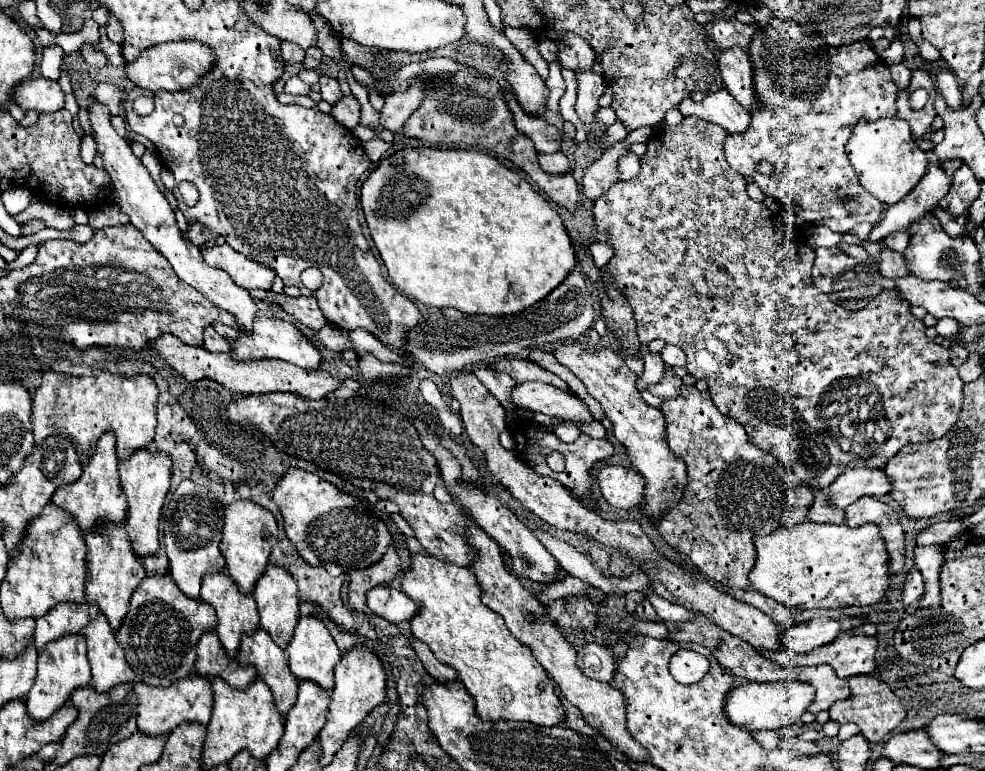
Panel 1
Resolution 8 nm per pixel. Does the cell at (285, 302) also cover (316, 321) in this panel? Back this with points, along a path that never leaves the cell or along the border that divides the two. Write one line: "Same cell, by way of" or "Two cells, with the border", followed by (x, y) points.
Same cell, by way of (301, 314)

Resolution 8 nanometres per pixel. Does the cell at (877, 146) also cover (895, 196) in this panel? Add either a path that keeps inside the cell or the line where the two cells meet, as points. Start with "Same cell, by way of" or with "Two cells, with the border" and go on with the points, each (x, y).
Same cell, by way of (888, 171)

